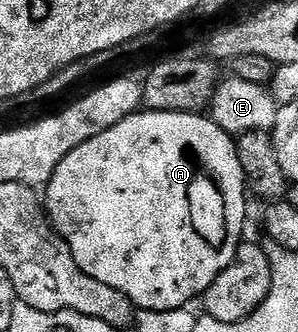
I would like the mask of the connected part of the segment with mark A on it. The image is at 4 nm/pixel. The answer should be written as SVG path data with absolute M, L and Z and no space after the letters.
M138 110L132 116L123 118L111 130L83 142L59 166L55 166L55 174L43 188L43 207L53 229L67 242L79 270L83 274L91 274L95 282L103 282L103 286L111 286L111 290L119 290L119 294L127 294L134 309L147 312L166 312L176 308L185 308L193 299L204 297L206 290L231 266L238 246L243 243L241 236L245 232L245 192L247 185L243 166L239 162L237 140L222 133L209 118L199 118L196 112L150 112Z

